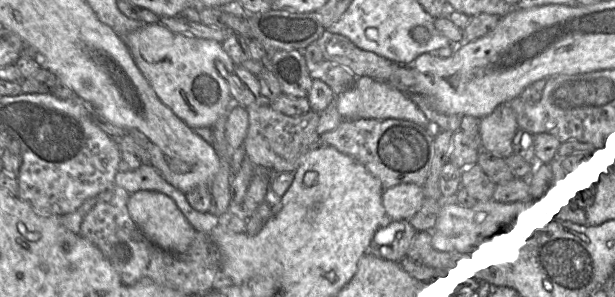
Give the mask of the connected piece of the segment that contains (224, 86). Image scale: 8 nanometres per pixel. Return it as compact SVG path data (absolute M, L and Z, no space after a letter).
M159 23L143 24L123 40L158 98L189 127L210 128L233 102L229 77L236 66L220 42L176 34Z

